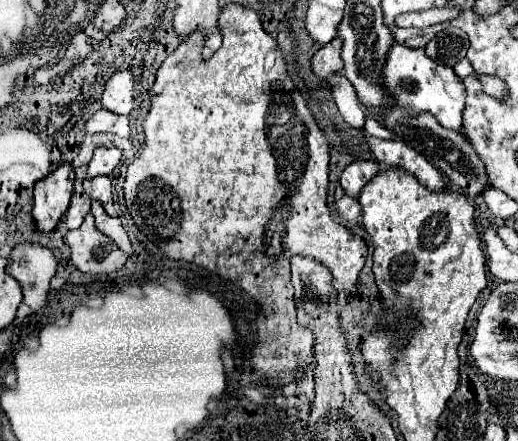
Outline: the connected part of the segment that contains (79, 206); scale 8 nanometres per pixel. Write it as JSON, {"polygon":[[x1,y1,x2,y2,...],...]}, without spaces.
{"polygon":[[85,165,79,167,79,169,75,169,75,189,73,189,73,195,71,195,69,209,67,209,67,213,63,215,63,221,65,221,65,225,67,225,69,229,81,227,85,215,89,213,91,199,83,193,83,187,81,187,85,175,87,175,87,167,85,167]]}

